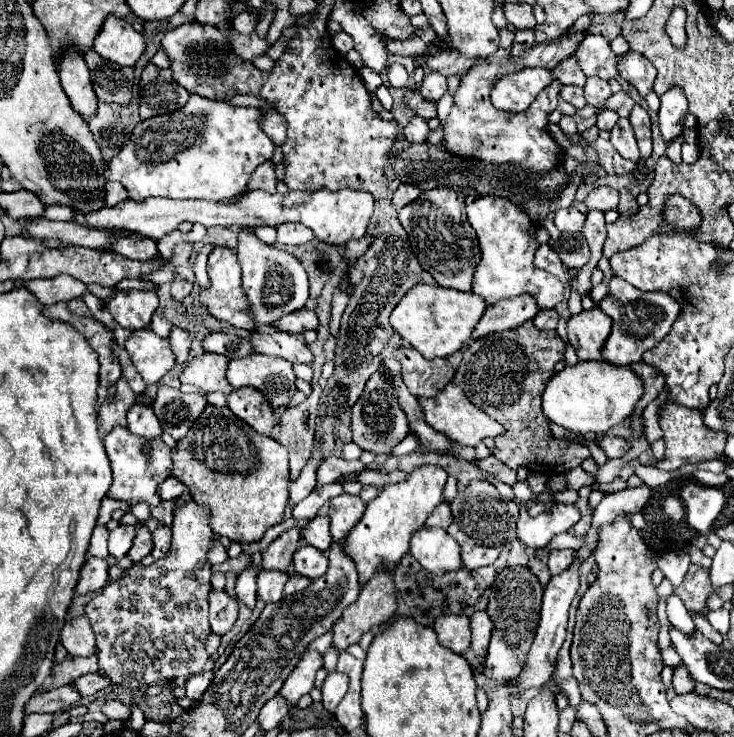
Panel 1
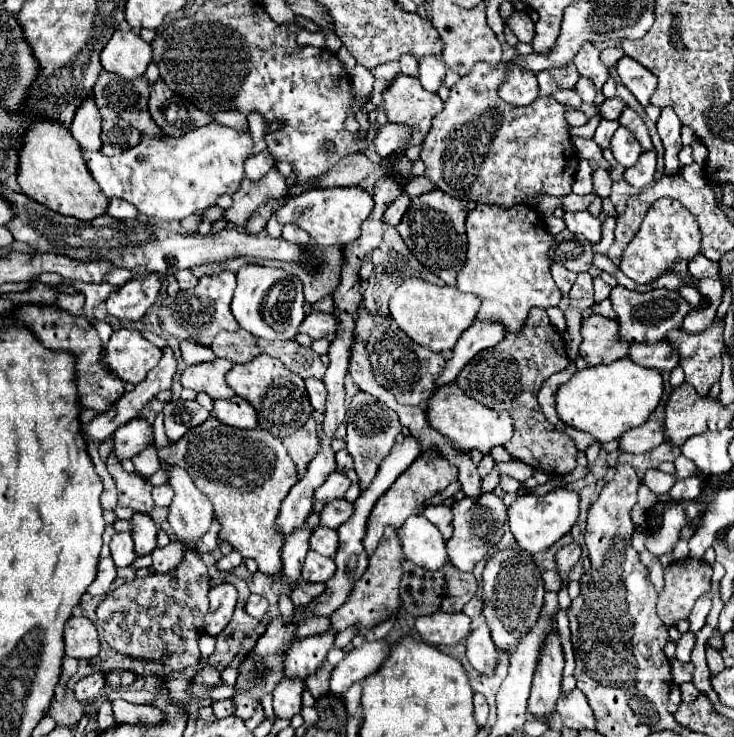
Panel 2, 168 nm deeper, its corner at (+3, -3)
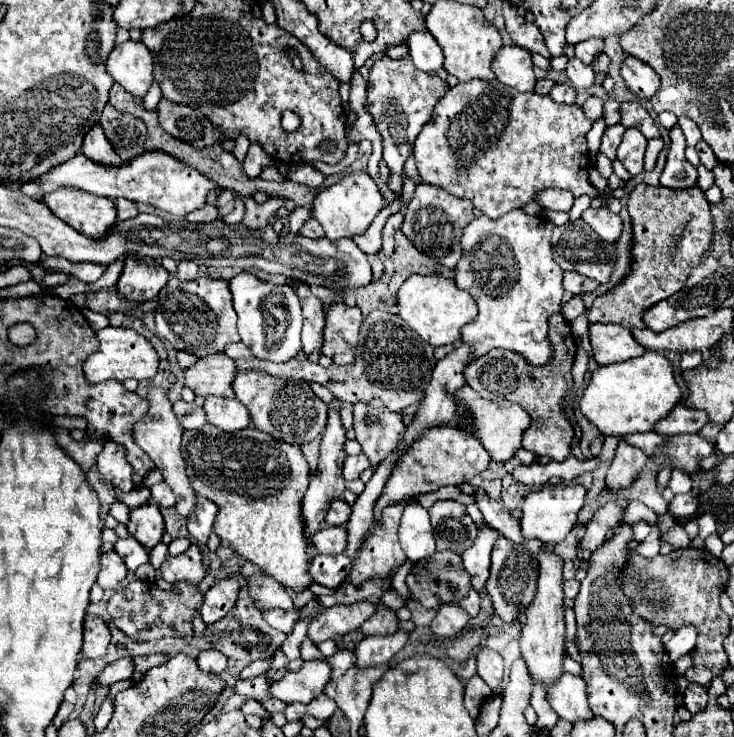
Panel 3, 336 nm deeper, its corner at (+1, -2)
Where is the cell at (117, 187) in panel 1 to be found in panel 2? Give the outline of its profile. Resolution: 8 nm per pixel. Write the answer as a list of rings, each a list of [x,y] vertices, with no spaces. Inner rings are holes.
[[[111,199],[109,201],[109,209],[107,215],[111,217],[119,217],[119,219],[129,219],[129,217],[137,217],[137,209],[135,205],[131,205],[129,201],[121,201],[121,199]]]

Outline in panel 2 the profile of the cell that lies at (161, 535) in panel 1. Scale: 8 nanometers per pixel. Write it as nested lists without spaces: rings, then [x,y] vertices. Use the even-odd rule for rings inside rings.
[[[171,541],[167,547],[157,547],[153,553],[153,569],[157,573],[171,573],[171,569],[177,569],[183,561],[183,543]]]

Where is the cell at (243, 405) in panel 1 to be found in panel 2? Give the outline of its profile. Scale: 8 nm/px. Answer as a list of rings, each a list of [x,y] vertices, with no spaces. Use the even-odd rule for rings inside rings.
[[[237,395],[231,399],[215,399],[213,417],[225,425],[237,427],[237,429],[255,429],[255,425],[257,425],[255,409],[251,409],[251,405]]]

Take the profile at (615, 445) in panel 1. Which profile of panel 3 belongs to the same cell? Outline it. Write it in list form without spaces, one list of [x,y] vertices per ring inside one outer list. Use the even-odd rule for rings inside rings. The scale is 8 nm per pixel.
[[[677,404],[665,418],[661,418],[655,426],[653,432],[661,436],[677,436],[677,434],[695,434],[705,426],[705,412],[691,412],[683,404]]]

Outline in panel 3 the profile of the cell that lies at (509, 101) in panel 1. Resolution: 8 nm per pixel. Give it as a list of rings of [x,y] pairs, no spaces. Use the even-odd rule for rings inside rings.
[[[503,46],[491,64],[499,82],[517,88],[519,92],[531,92],[535,88],[535,74],[531,54],[521,46]]]

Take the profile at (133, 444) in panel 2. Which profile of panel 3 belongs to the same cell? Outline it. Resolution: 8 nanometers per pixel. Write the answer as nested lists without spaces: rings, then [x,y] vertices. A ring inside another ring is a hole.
[[[107,440],[103,452],[97,456],[97,468],[103,474],[101,478],[109,480],[113,486],[119,486],[123,492],[129,492],[129,488],[133,488],[133,466],[127,460],[125,446]]]

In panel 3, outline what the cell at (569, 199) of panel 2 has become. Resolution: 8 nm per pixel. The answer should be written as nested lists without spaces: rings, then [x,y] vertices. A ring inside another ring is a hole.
[[[549,188],[549,192],[541,192],[541,196],[537,196],[537,202],[547,210],[569,212],[575,202],[575,196],[561,188]]]

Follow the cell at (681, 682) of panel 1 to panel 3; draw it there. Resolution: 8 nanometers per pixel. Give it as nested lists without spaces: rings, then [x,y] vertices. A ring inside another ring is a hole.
[[[689,684],[689,688],[683,694],[683,704],[691,714],[703,710],[707,704],[707,690],[701,684]]]

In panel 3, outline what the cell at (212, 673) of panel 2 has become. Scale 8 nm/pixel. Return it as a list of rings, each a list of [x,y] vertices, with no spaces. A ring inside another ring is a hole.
[[[207,650],[207,652],[201,652],[199,666],[205,672],[221,674],[225,670],[225,666],[227,666],[227,658],[221,652],[217,652],[217,650]]]

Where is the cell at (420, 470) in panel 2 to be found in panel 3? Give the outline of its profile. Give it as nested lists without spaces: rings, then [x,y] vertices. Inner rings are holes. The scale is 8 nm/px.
[[[437,426],[431,428],[423,438],[419,438],[409,450],[401,456],[397,462],[391,478],[385,484],[383,494],[379,496],[374,506],[374,517],[381,522],[381,511],[391,505],[395,505],[405,496],[417,496],[431,490],[437,490],[441,486],[457,486],[463,482],[469,482],[473,476],[483,472],[489,466],[489,454],[485,448],[481,448],[479,440],[473,440],[469,432],[457,428],[457,426]]]

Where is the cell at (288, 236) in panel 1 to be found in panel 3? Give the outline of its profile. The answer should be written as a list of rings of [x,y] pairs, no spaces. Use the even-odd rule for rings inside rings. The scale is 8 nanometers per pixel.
[[[307,220],[301,230],[299,230],[301,236],[307,236],[307,238],[321,238],[323,232],[321,232],[321,226],[317,224],[317,220]]]

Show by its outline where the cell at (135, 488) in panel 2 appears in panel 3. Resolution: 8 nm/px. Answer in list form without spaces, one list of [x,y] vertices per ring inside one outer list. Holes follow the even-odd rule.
[[[143,484],[139,486],[133,486],[131,492],[121,492],[119,488],[115,488],[115,494],[117,494],[117,500],[121,500],[123,504],[127,504],[129,508],[137,508],[137,506],[143,506],[151,500],[151,490]]]

